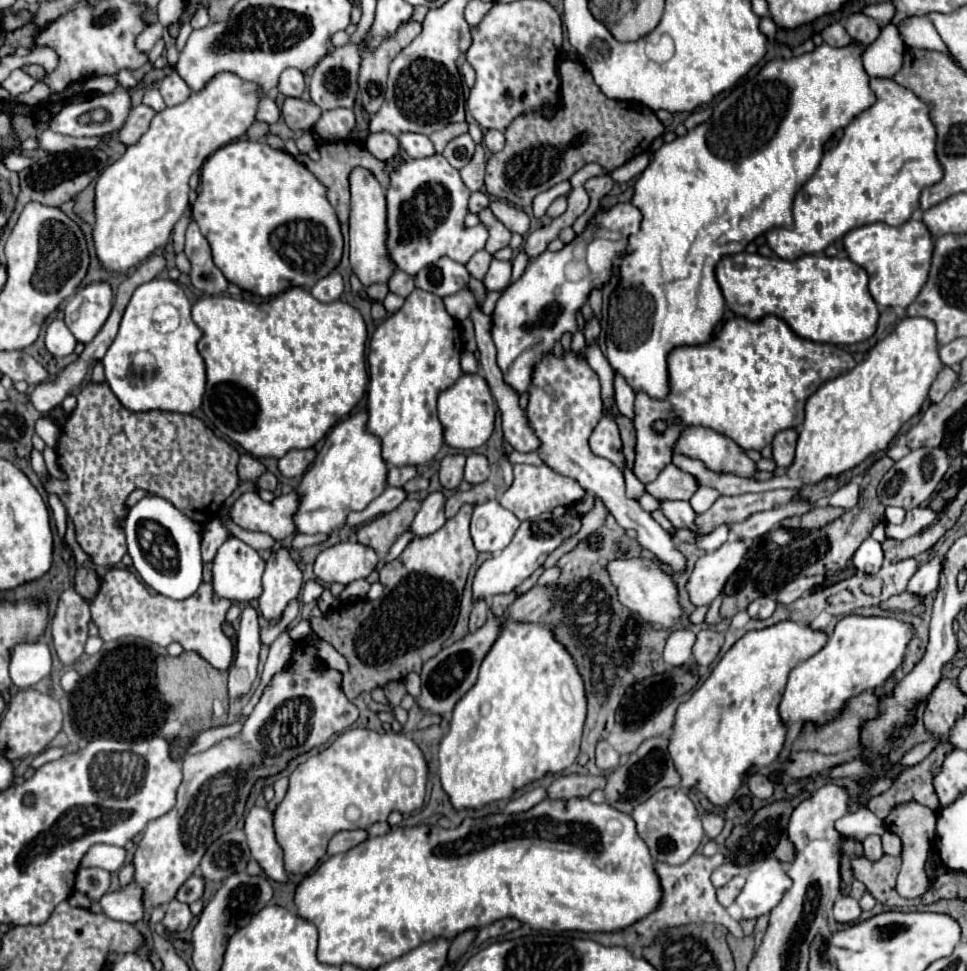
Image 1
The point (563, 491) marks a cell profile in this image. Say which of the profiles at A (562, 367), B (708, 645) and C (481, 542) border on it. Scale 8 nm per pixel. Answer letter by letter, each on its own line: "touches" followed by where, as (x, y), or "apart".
A: touches (566, 476)
B: apart
C: touches (507, 509)

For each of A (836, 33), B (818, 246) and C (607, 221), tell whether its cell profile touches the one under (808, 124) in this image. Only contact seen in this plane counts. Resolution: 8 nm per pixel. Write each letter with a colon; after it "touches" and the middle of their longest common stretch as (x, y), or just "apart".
A: touches (835, 46)
B: touches (795, 195)
C: touches (636, 228)

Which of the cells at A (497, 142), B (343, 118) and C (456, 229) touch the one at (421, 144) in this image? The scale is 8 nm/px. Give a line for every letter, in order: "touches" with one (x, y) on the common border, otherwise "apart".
A: apart
B: apart
C: touches (420, 158)

